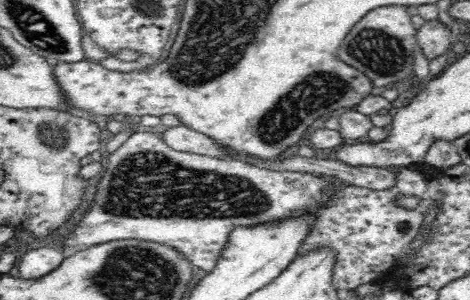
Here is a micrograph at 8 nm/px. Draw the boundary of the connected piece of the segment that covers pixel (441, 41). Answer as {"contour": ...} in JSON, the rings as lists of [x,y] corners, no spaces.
{"contour":[[[438,19],[426,21],[417,30],[417,44],[428,62],[436,56],[444,56],[450,48],[450,29]]]}

